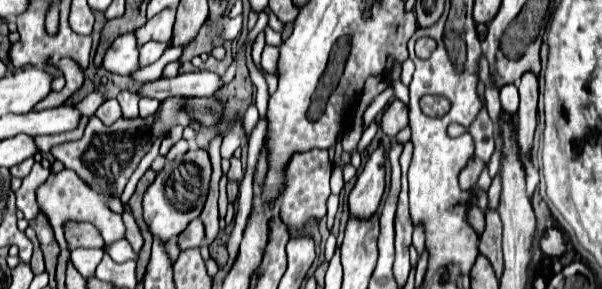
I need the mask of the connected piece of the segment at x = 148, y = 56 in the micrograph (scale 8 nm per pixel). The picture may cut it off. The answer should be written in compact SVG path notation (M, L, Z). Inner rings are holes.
M148 42L148 44L144 44L140 48L140 68L156 62L162 56L164 48L166 48L166 44L160 44L160 42Z

